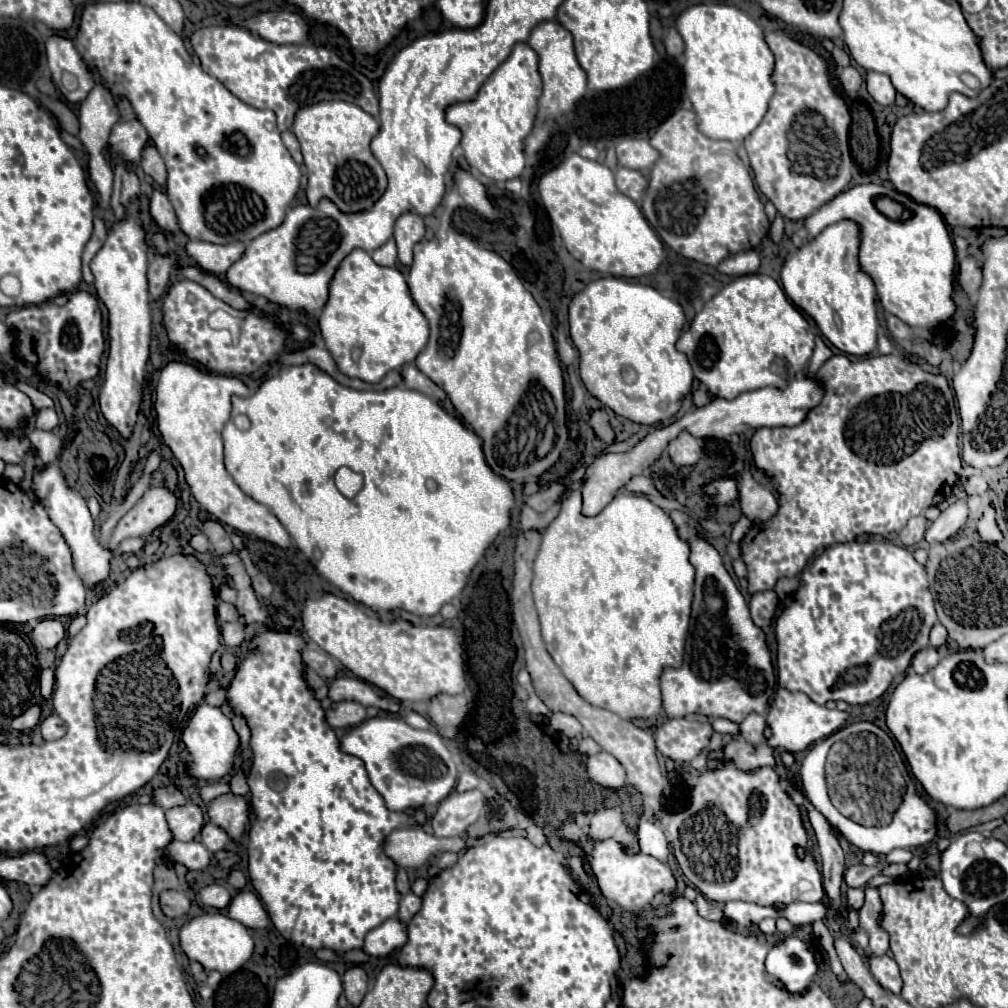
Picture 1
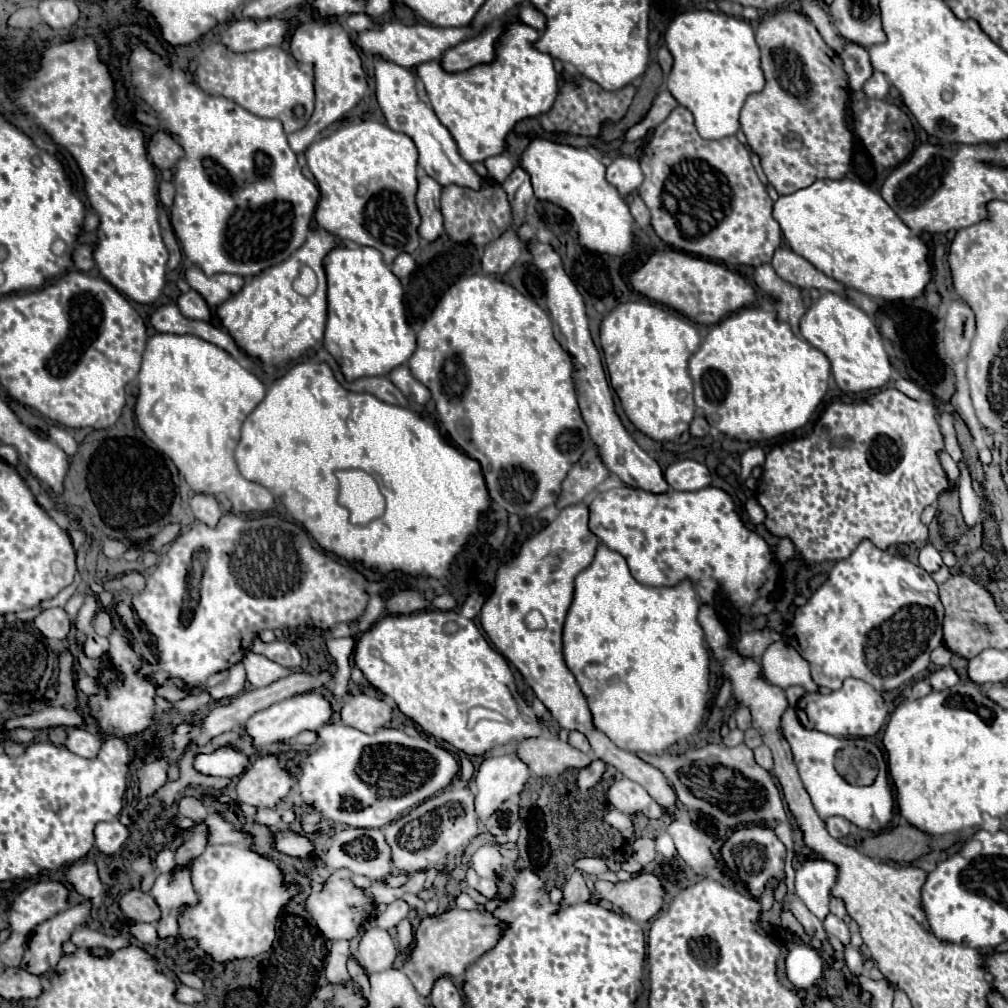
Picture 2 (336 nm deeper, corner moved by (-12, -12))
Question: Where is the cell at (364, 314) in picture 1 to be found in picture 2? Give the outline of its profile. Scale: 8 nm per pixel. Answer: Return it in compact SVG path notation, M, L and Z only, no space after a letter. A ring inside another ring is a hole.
M337 244L323 260L327 274L327 326L323 348L335 358L347 382L361 376L385 376L395 366L405 364L417 348L415 332L407 324L403 306L403 288L399 278L383 262L383 254L371 246L345 246Z

